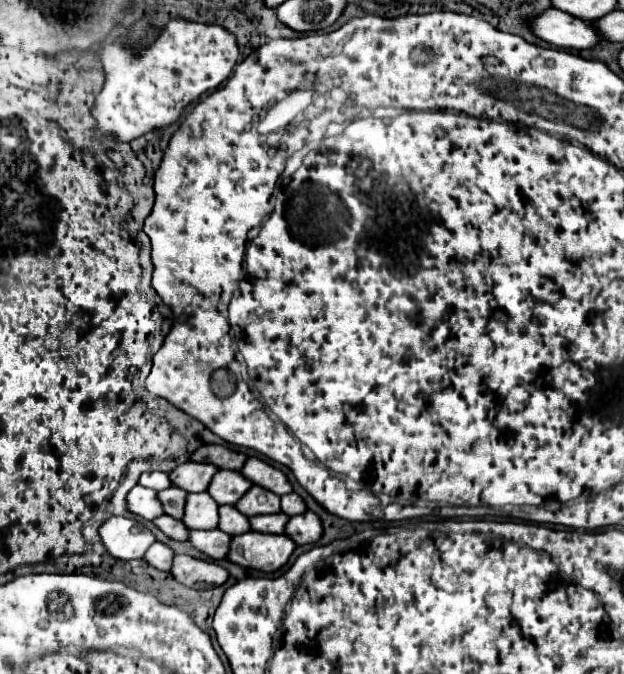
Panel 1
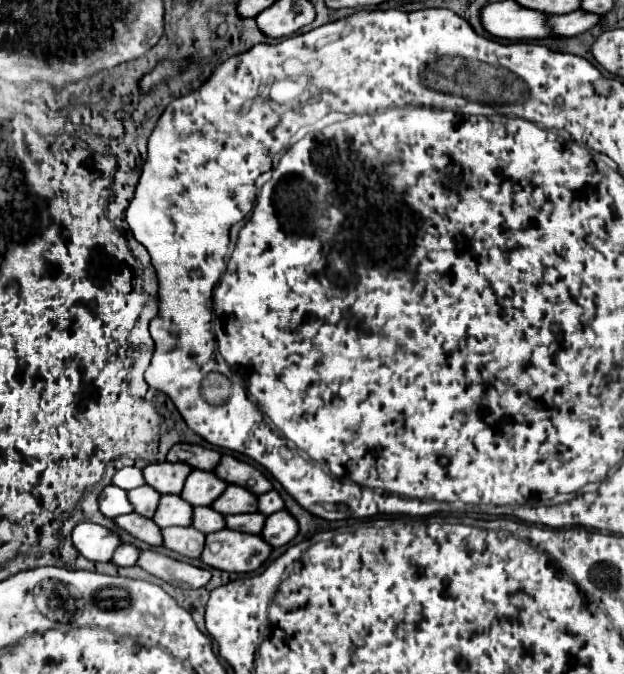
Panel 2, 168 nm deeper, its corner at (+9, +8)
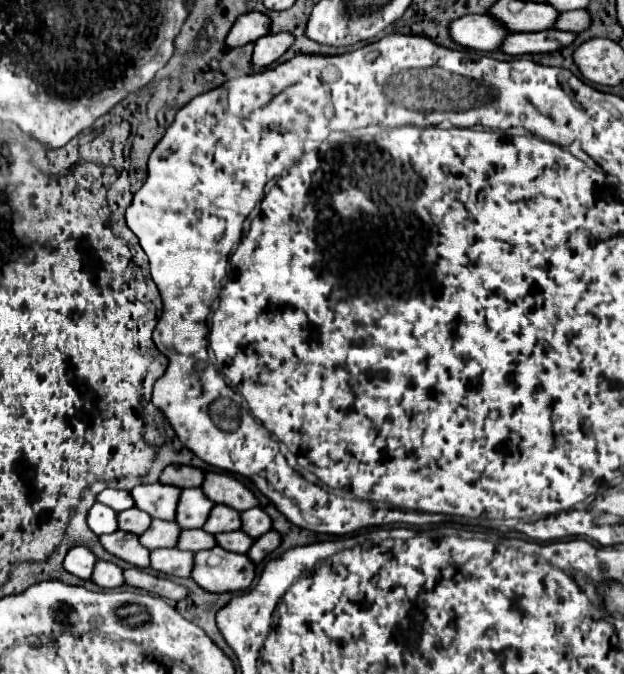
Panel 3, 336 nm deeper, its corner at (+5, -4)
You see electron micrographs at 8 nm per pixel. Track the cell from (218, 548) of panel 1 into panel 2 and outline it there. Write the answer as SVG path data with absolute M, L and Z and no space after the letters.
M164 528L162 530L162 540L164 540L164 548L178 552L186 558L200 558L202 548L204 548L204 534L198 532L196 528Z

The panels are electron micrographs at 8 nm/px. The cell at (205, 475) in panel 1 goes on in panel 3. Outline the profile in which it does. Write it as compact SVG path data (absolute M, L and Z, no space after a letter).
M140 484L132 488L132 498L136 506L144 512L148 512L152 518L162 518L162 520L174 520L174 508L178 506L178 496L180 488L174 488L170 484Z

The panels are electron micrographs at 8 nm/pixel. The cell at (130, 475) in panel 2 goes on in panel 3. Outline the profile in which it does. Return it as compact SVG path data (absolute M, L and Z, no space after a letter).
M116 488L102 490L96 500L102 502L102 504L106 504L106 506L110 506L116 512L122 512L122 510L128 510L128 508L134 506L134 500L130 500L130 492L116 490Z

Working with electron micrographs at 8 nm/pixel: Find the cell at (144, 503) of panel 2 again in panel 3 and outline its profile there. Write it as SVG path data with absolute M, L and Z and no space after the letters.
M128 508L118 514L118 528L124 532L134 532L142 534L150 526L152 516L146 516L146 512L140 512L140 508Z

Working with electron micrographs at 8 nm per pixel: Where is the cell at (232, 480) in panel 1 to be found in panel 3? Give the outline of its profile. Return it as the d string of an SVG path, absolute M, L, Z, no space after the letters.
M202 488L182 490L176 510L176 522L182 528L202 528L214 506L216 504L210 504L210 500L202 496Z

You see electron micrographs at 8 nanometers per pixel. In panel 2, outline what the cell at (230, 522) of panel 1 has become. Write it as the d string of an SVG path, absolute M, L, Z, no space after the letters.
M202 506L202 508L194 508L194 516L192 516L192 526L204 534L210 534L210 532L218 532L222 530L226 524L224 524L224 516L210 510L208 506Z

